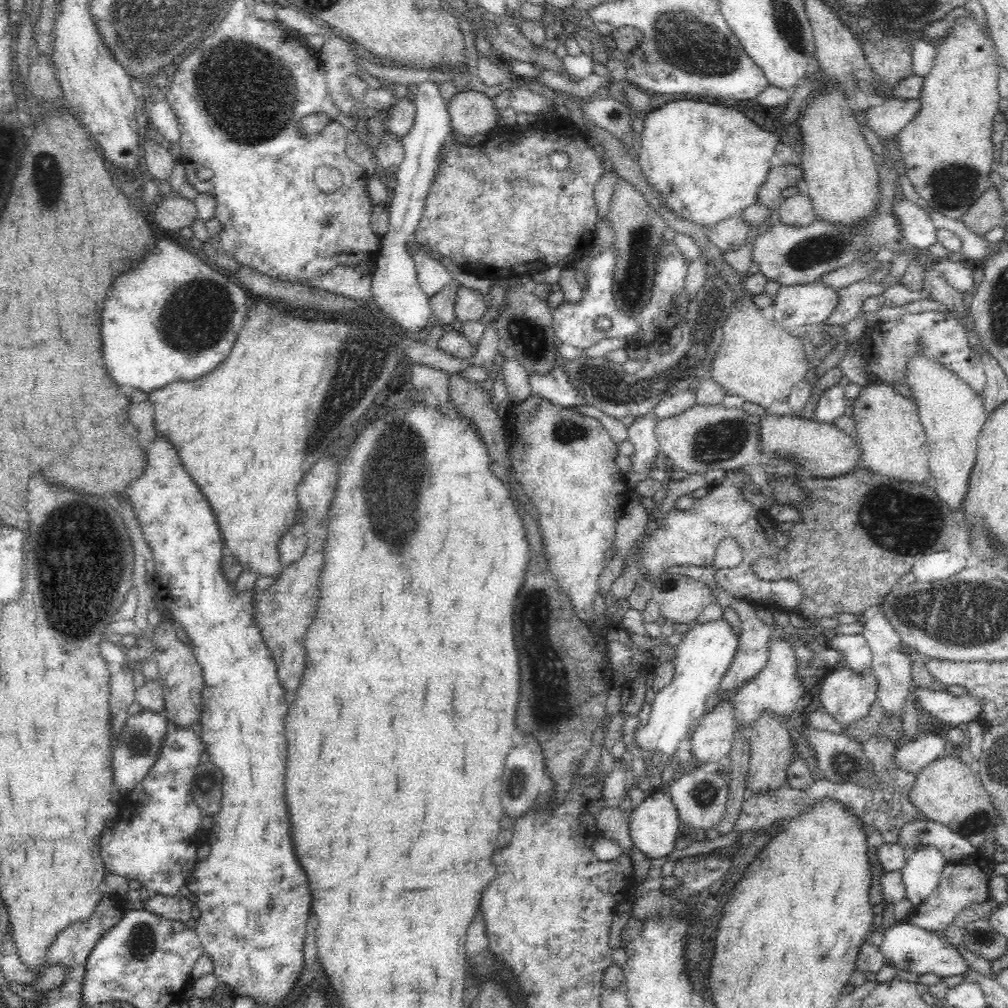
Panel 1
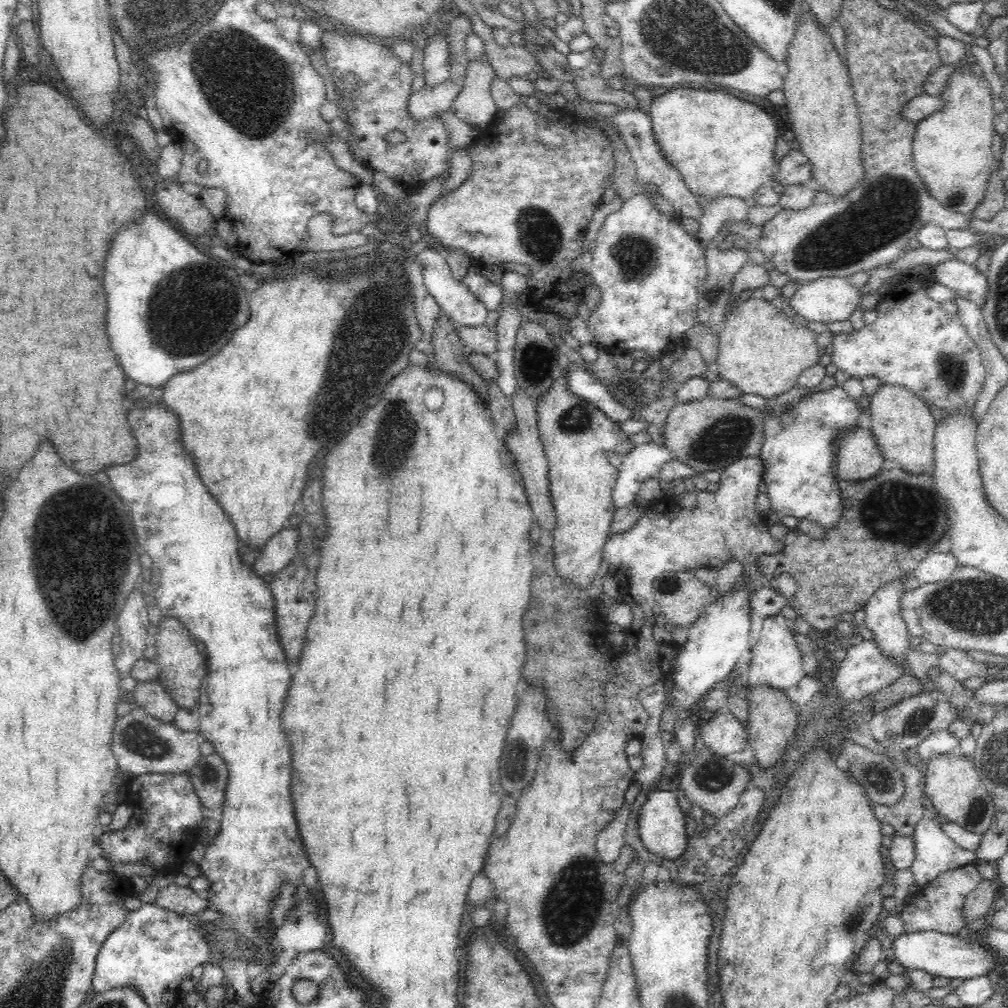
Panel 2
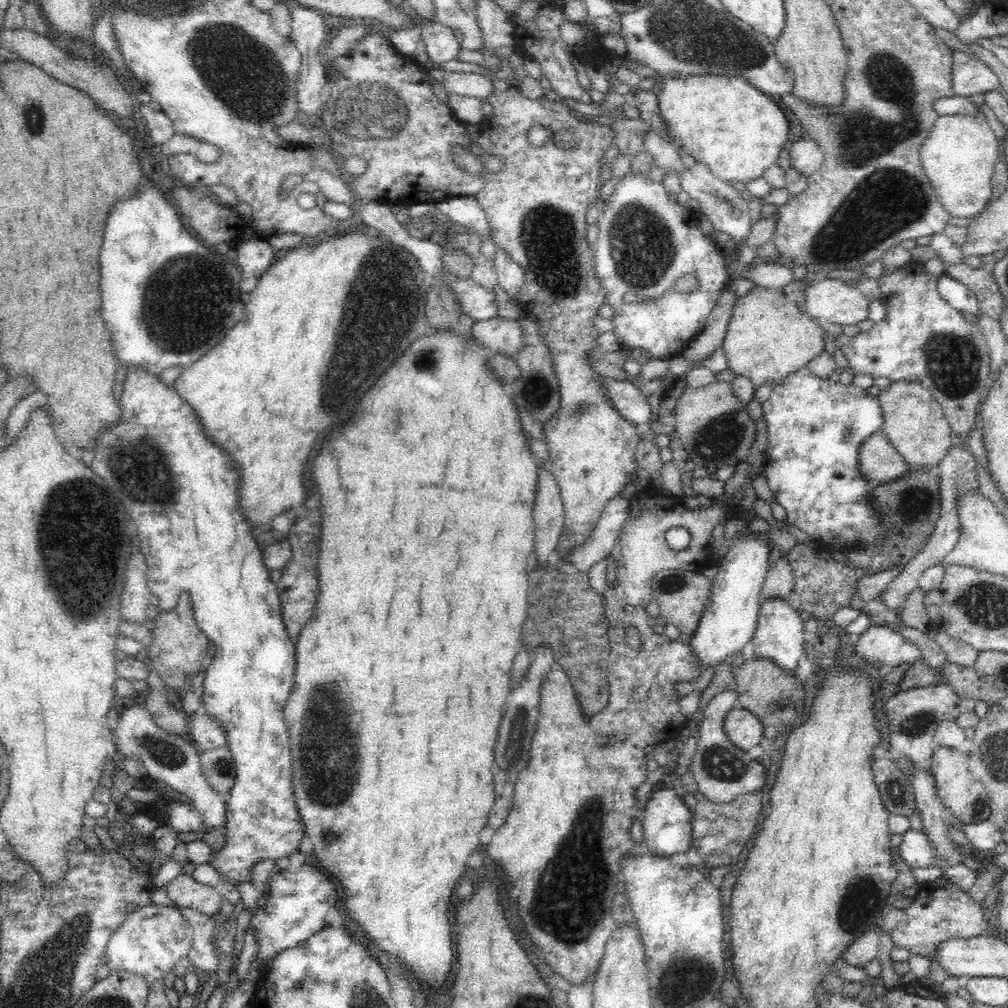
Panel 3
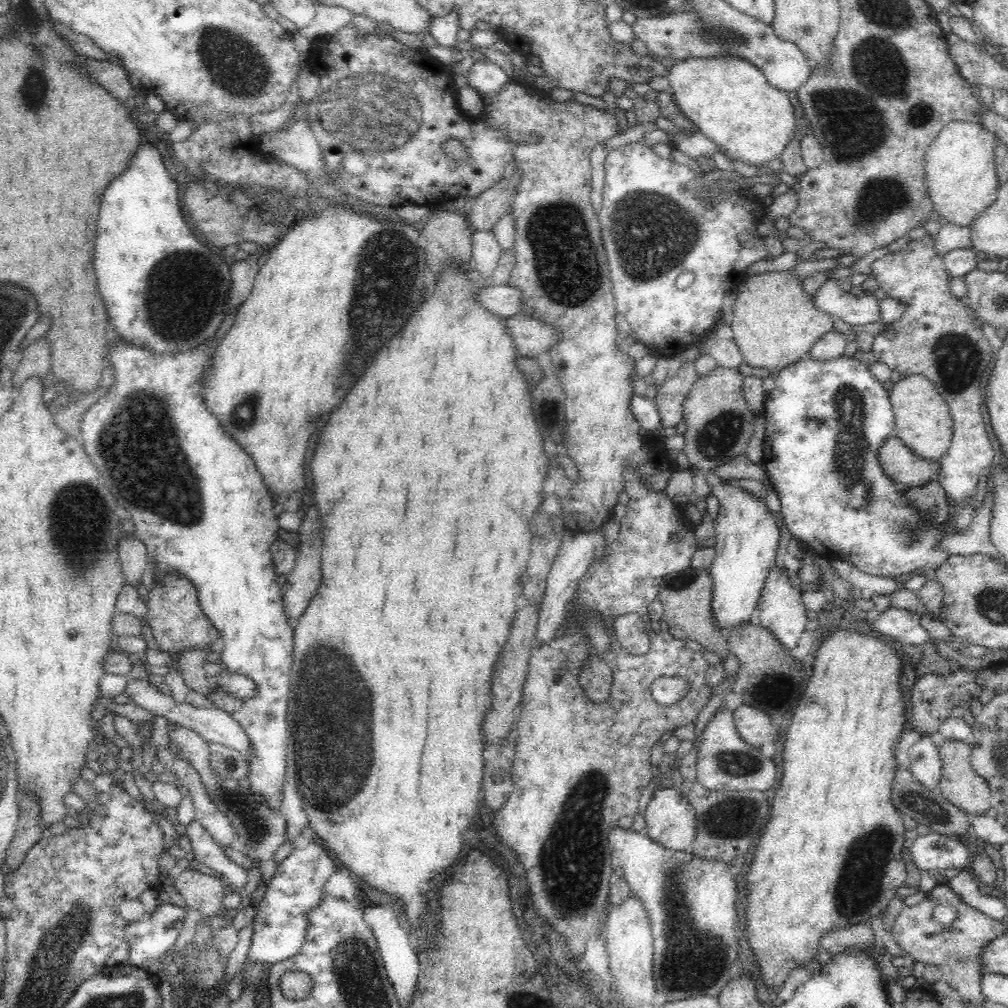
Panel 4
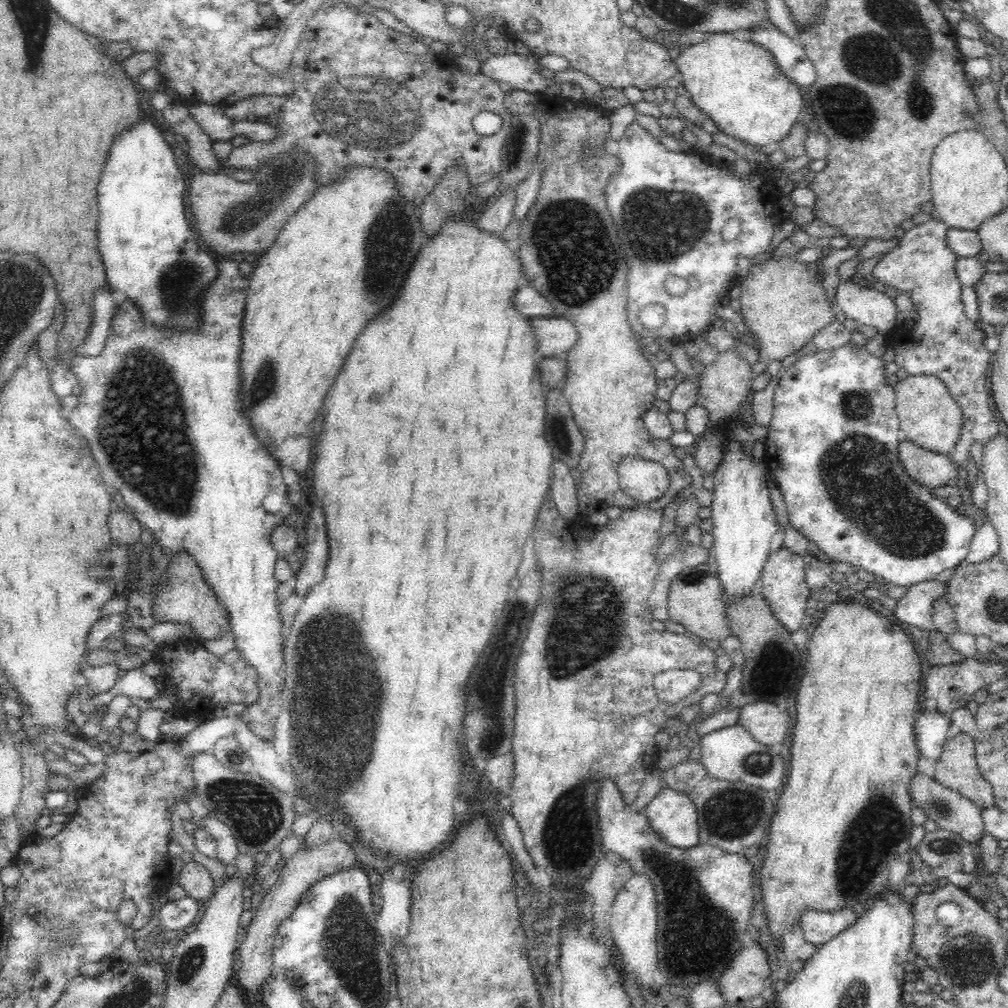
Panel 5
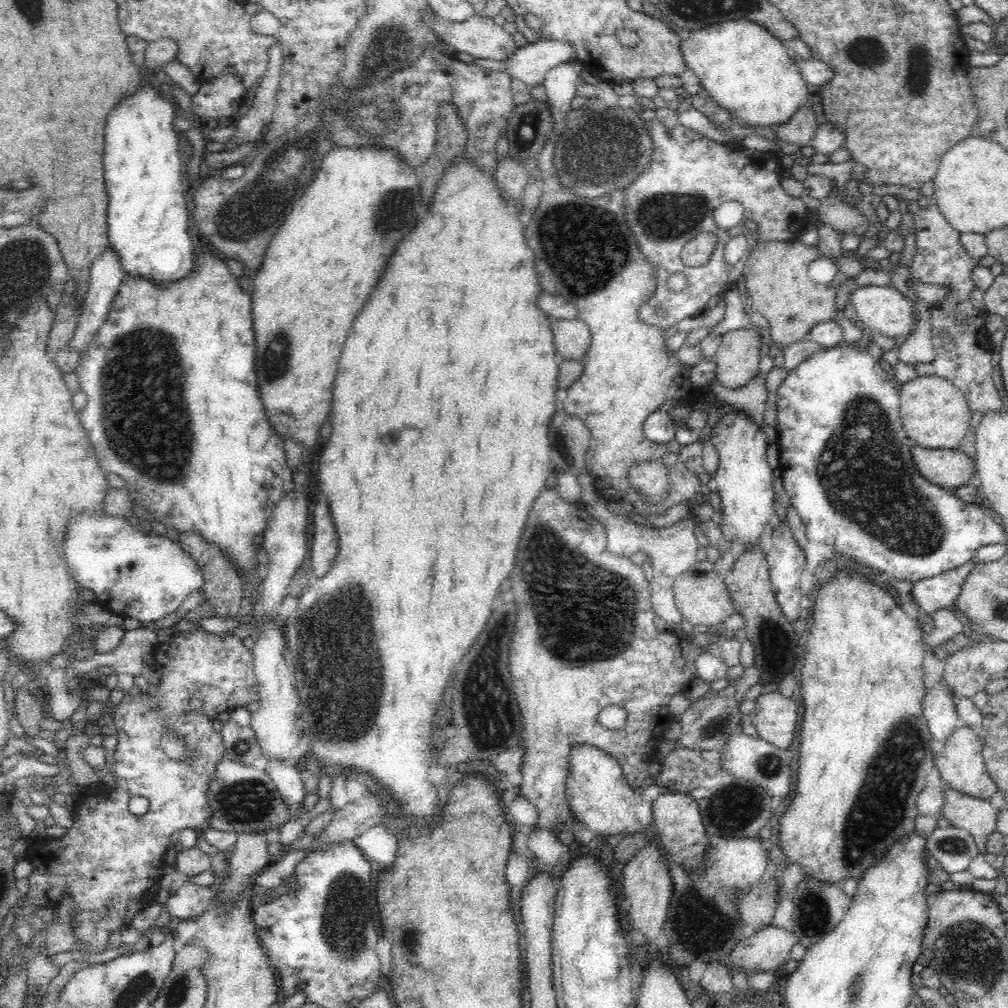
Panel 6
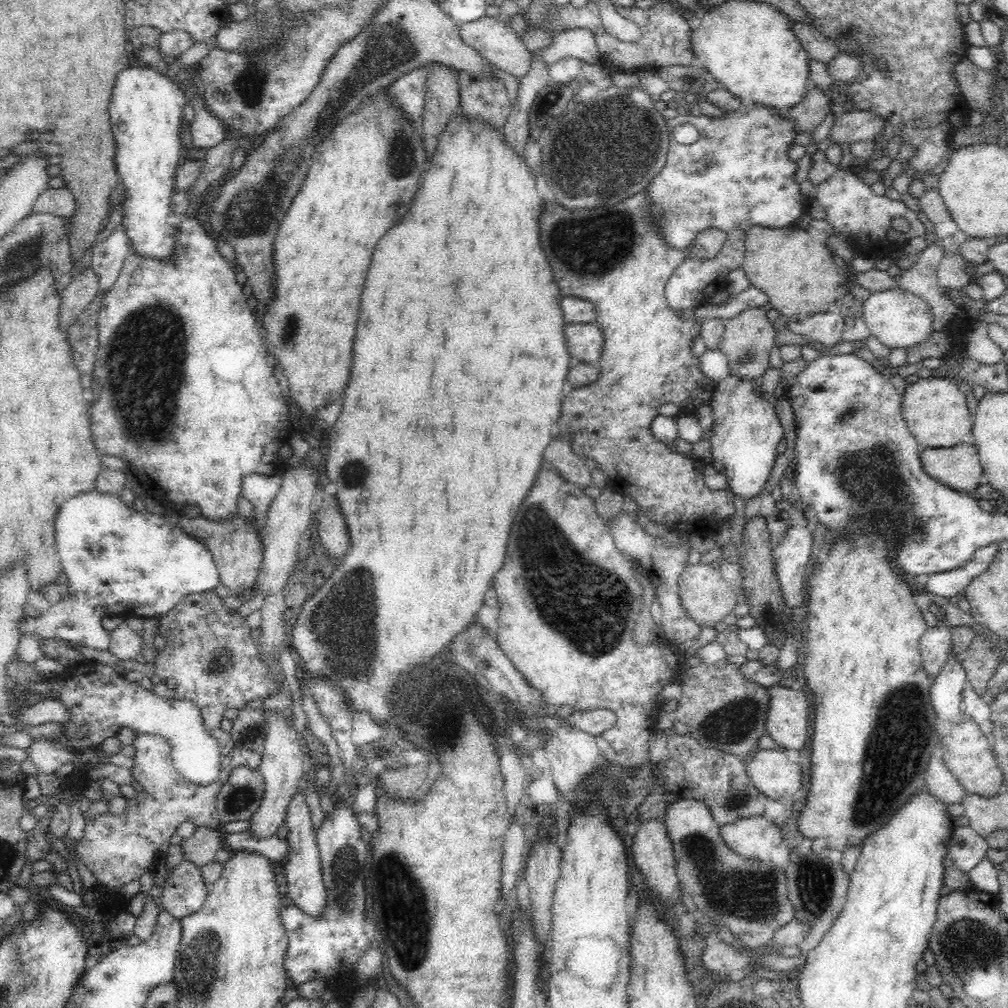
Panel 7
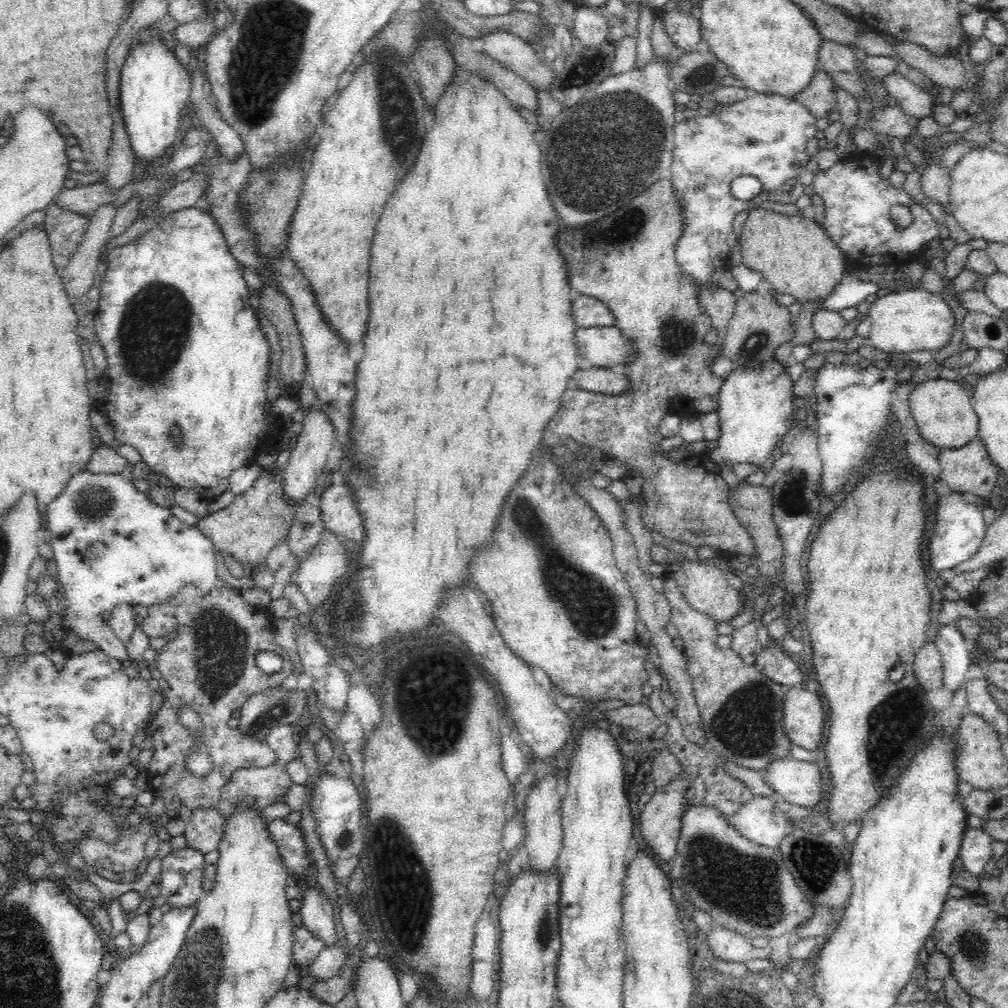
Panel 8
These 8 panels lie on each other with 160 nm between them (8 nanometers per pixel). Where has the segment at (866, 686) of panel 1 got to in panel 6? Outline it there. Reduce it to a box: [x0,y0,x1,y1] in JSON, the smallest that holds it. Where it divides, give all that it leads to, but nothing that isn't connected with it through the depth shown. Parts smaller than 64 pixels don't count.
[910,561,974,616]

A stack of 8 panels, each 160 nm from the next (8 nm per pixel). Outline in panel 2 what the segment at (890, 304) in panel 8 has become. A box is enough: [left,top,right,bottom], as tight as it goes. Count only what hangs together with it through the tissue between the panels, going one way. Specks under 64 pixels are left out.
[789,278,861,323]

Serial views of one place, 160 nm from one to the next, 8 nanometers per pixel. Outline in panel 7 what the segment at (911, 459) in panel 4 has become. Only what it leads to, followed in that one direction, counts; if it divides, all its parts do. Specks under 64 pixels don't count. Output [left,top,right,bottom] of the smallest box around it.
[920,445,982,491]

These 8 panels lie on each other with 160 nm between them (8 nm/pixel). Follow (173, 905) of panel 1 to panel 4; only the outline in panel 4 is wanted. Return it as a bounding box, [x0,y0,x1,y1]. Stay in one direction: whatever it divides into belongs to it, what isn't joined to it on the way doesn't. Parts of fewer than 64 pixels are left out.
[174,869,227,916]

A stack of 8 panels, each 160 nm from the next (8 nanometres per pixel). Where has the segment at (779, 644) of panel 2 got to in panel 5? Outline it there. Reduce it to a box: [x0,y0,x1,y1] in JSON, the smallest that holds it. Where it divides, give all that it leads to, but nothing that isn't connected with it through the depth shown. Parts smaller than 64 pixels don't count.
[757,546,813,634]

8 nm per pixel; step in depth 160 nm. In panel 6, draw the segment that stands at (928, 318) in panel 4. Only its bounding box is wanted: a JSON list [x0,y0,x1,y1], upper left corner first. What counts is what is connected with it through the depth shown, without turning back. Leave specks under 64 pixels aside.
[908,202,1002,416]

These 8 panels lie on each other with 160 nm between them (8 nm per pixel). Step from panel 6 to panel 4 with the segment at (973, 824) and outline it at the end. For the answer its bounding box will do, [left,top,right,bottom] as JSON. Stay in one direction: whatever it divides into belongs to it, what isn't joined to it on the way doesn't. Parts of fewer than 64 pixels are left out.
[891,725,970,837]

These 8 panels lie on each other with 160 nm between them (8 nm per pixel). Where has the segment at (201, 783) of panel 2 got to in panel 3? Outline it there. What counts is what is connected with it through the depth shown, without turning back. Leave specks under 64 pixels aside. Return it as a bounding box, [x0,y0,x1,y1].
[201,747,236,794]

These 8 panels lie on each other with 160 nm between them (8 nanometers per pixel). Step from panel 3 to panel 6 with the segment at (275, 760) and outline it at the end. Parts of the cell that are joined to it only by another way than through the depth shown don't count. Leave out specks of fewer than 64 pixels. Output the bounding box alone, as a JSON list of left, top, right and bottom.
[75,248,294,621]

